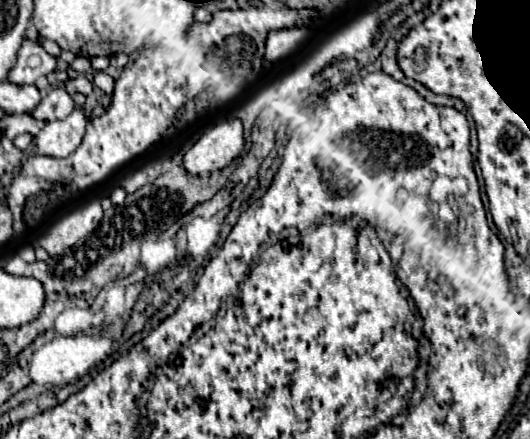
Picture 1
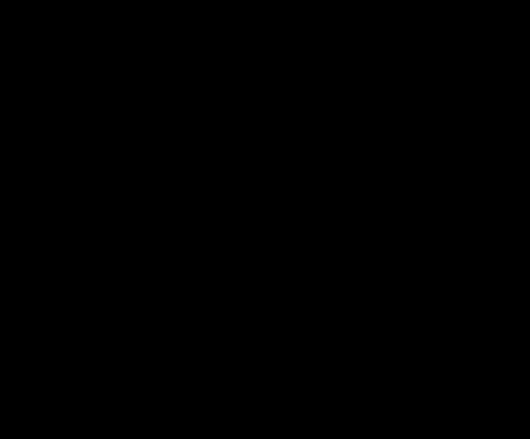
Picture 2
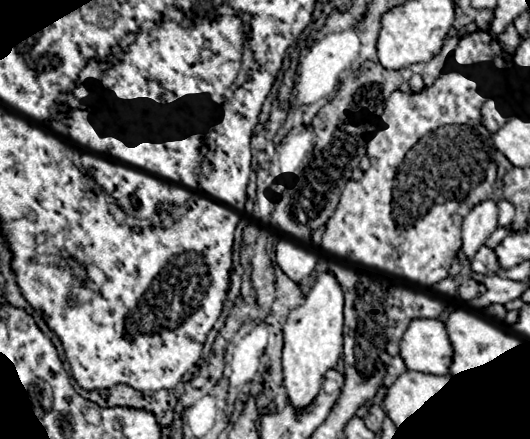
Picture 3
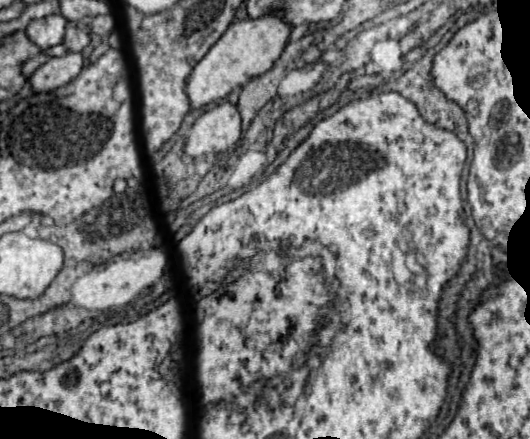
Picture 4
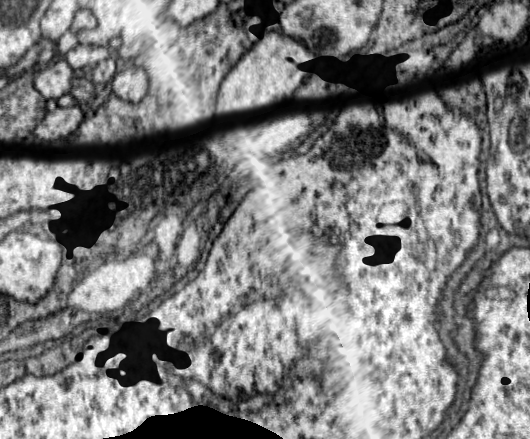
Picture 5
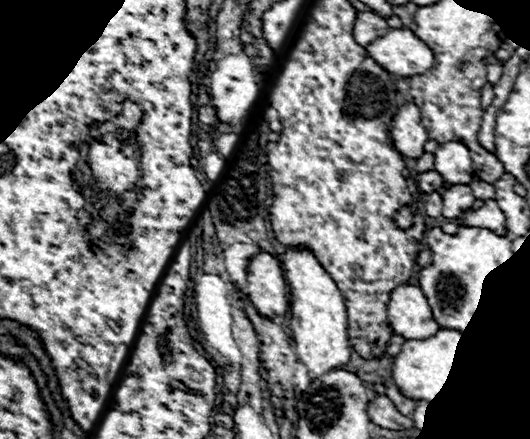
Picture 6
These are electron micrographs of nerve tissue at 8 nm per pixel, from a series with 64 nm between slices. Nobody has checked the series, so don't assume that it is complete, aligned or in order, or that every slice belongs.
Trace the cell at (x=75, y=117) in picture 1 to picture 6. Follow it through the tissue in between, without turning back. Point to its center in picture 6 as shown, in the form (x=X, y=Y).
(x=408, y=136)

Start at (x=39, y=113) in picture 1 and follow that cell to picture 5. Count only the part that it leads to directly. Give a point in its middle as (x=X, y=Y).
(x=82, y=90)

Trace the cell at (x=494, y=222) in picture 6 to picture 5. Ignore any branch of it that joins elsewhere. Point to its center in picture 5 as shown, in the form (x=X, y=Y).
(x=83, y=20)

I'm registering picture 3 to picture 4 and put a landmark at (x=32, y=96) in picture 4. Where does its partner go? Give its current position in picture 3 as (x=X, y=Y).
(x=484, y=189)

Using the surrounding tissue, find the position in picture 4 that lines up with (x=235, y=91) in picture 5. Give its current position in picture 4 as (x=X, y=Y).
(x=202, y=72)

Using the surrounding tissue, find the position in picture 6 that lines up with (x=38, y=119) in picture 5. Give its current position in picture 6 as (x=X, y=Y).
(x=429, y=121)

